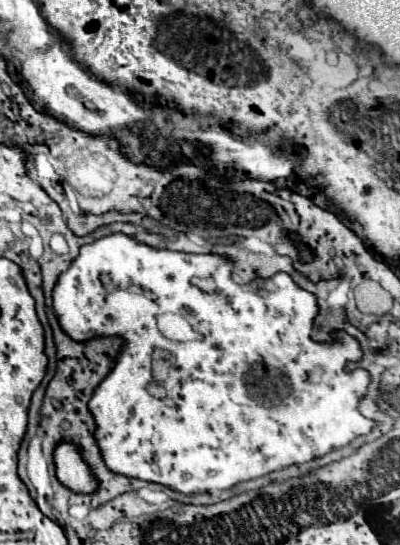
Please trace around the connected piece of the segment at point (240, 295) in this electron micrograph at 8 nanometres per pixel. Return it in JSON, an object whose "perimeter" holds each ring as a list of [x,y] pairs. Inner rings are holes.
{"perimeter":[[[118,233],[80,247],[80,255],[70,269],[60,275],[52,293],[52,307],[62,331],[78,343],[108,337],[106,333],[122,335],[126,341],[114,373],[102,381],[88,403],[98,425],[96,441],[110,471],[156,481],[182,493],[222,491],[286,465],[310,461],[334,447],[348,445],[358,435],[370,433],[374,423],[356,409],[370,375],[364,369],[344,371],[348,361],[360,361],[362,357],[358,341],[350,335],[342,335],[342,341],[332,345],[312,341],[312,321],[318,313],[316,297],[296,287],[286,273],[276,273],[272,279],[256,279],[250,285],[236,285],[230,271],[232,263],[220,255],[152,249]],[[198,285],[208,285],[208,291],[202,291]],[[260,287],[268,289],[266,297],[254,293]],[[150,293],[170,293],[170,309],[164,309],[164,301],[156,301]],[[160,313],[188,317],[192,329],[202,339],[188,343],[166,341],[156,325]],[[160,365],[166,365],[168,371],[162,381],[166,389],[162,399],[148,393],[148,385]]]}

